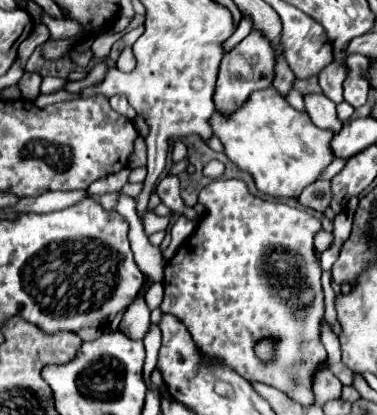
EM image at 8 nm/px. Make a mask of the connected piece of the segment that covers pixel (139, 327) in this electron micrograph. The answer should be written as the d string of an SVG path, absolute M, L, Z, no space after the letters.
M146 281L142 283L142 289L140 289L138 297L136 297L134 303L126 309L126 313L122 315L122 321L120 321L120 325L118 325L118 329L120 329L126 337L130 337L130 339L134 339L134 341L142 341L142 339L146 337L148 329L150 329L150 309L146 307L144 297L142 297L144 287L146 287Z

